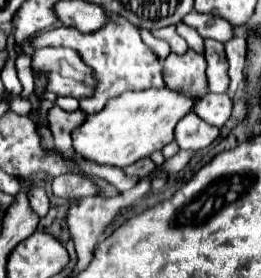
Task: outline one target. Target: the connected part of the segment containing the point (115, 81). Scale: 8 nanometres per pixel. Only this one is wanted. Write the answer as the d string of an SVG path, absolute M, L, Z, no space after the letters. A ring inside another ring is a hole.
M113 16L115 22L107 24L105 28L101 28L99 32L91 32L91 34L81 34L77 28L65 28L65 26L57 26L53 30L45 30L39 36L33 38L33 48L41 48L41 46L69 46L73 50L77 50L81 54L81 58L85 60L85 64L89 64L99 80L97 90L91 98L79 100L81 110L85 110L87 114L95 114L99 112L109 98L115 98L117 94L123 94L127 90L147 90L147 88L163 88L163 74L161 74L161 62L157 60L157 56L143 44L139 30L129 24L127 20L121 20L121 16Z

